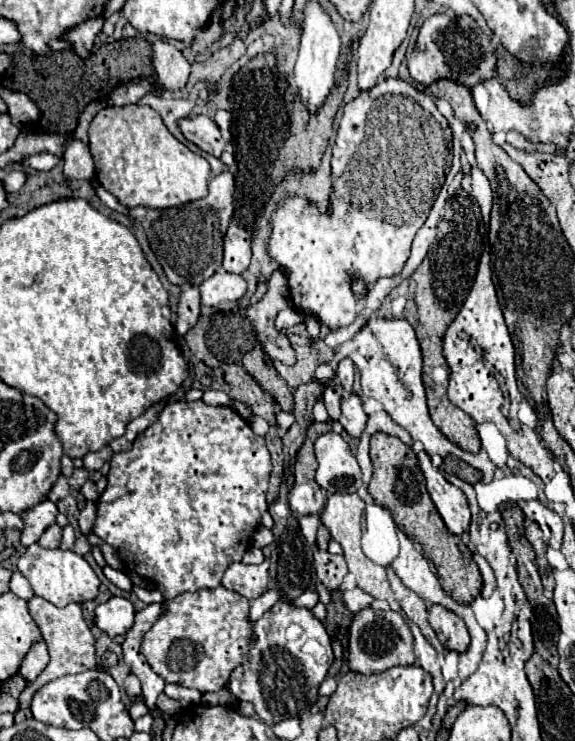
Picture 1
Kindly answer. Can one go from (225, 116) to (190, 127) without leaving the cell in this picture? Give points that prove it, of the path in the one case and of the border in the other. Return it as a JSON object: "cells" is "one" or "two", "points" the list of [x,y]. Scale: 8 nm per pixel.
{"cells":"two","points":[[213,119],[214,122],[217,123],[217,126],[219,126],[222,135]]}

